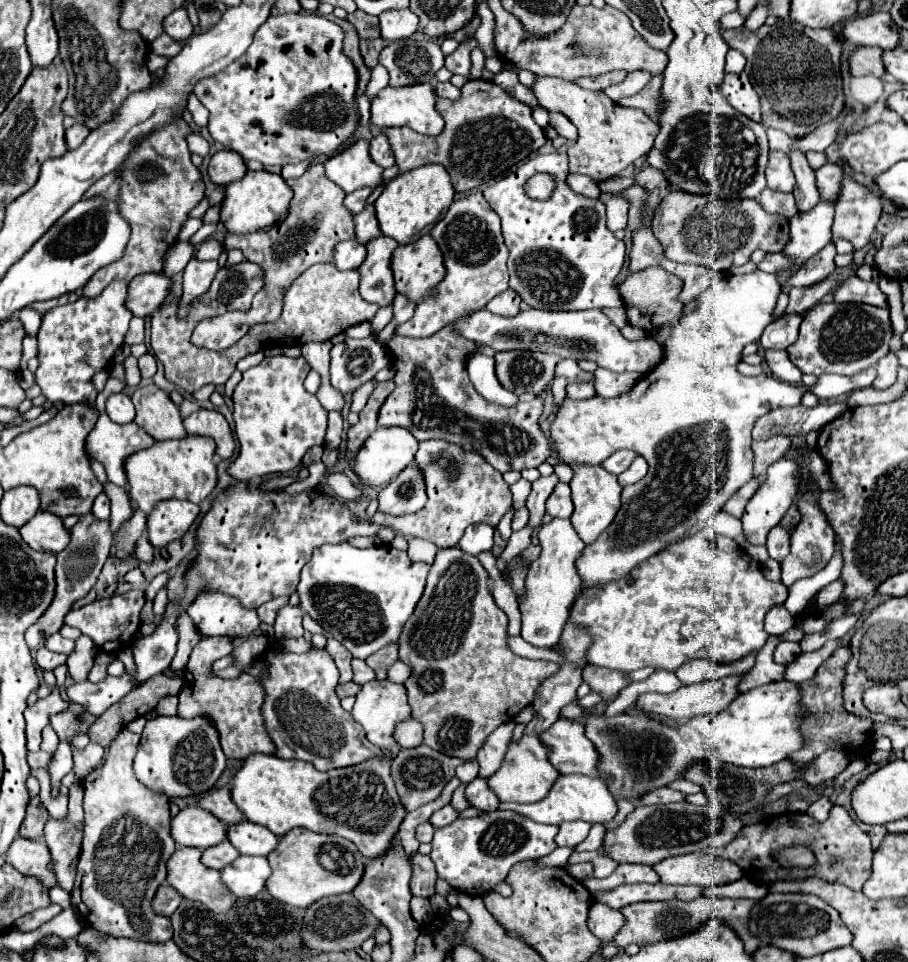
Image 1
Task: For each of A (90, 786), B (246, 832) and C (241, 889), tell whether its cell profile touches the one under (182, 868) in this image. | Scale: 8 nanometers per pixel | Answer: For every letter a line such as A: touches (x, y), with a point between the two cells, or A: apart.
A: touches (167, 862)
B: apart
C: touches (227, 886)

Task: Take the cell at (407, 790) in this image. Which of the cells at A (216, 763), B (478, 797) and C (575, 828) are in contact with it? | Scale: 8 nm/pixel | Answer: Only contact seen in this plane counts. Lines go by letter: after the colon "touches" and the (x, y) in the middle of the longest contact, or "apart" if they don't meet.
A: apart
B: apart
C: apart

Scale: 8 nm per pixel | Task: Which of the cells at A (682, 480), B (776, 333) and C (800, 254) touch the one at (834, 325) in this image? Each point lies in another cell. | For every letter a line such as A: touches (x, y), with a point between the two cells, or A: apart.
A: touches (859, 372)
B: touches (798, 332)
C: apart

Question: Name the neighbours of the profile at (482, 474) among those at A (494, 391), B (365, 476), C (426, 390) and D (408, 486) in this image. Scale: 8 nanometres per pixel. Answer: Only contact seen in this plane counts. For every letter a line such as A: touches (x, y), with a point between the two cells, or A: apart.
A: apart
B: touches (415, 452)
C: touches (466, 449)
D: touches (416, 511)

